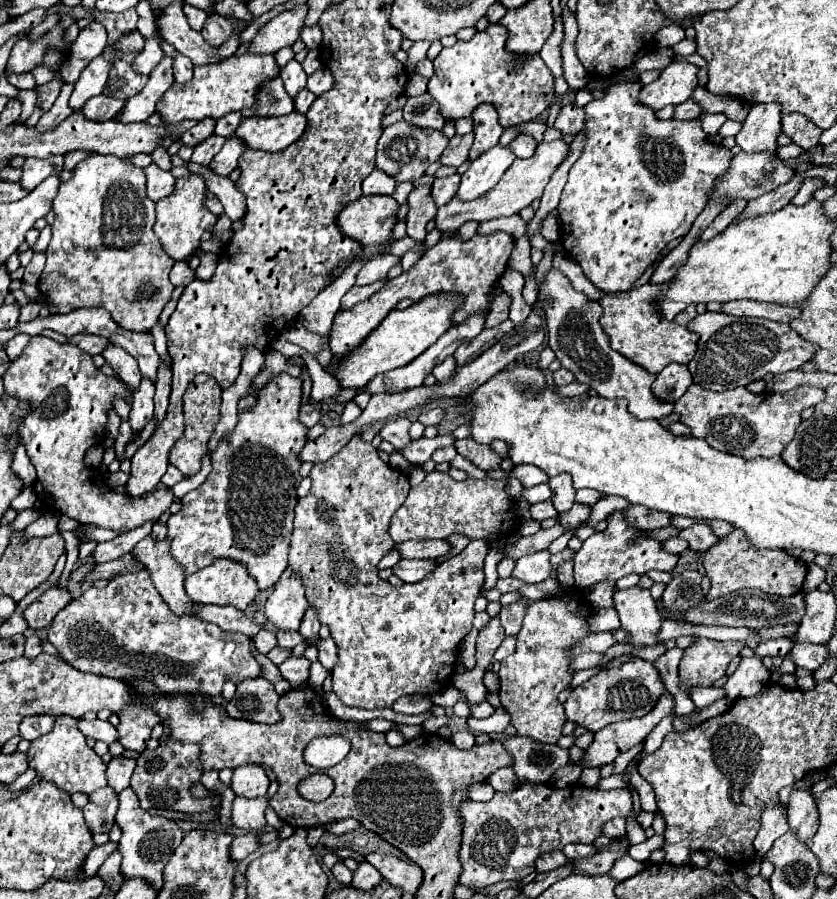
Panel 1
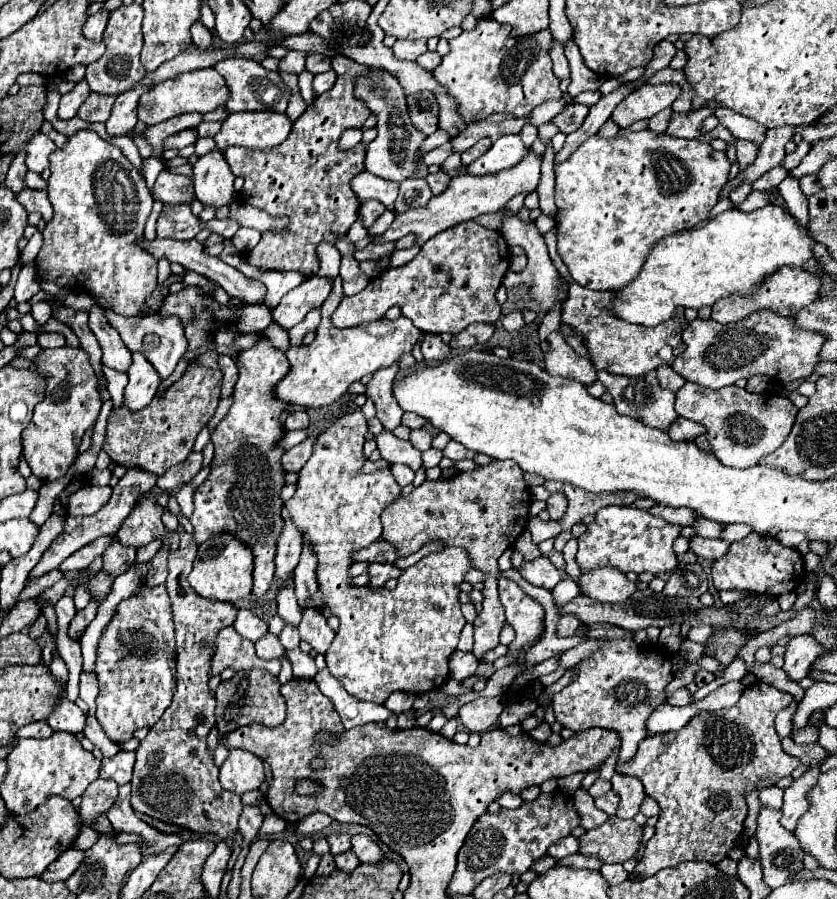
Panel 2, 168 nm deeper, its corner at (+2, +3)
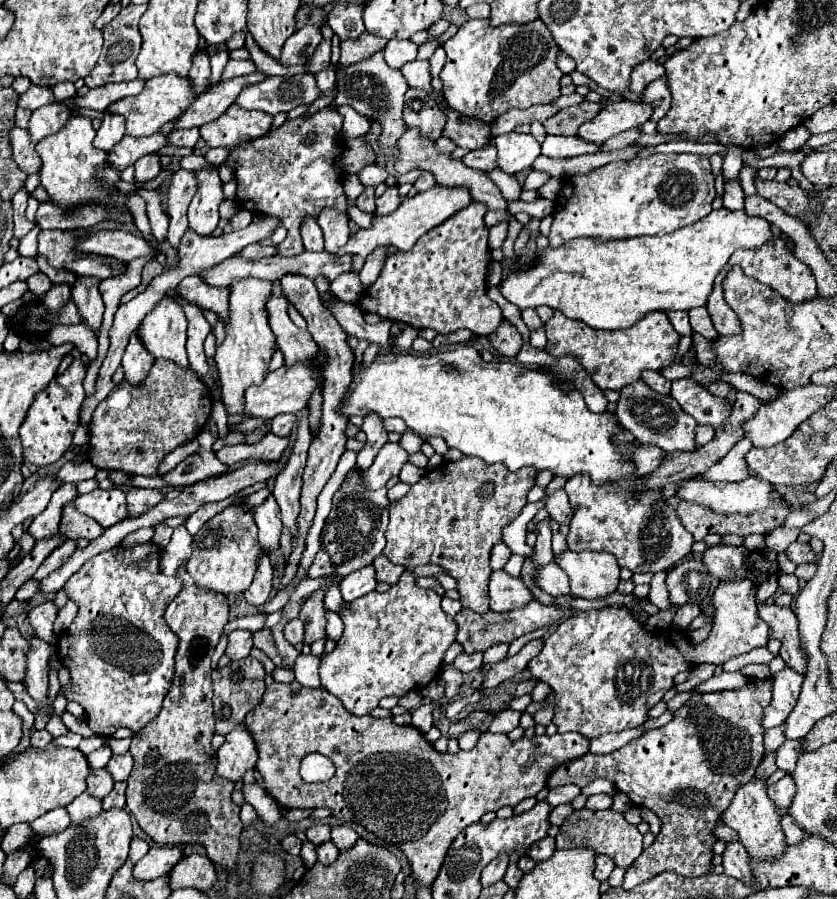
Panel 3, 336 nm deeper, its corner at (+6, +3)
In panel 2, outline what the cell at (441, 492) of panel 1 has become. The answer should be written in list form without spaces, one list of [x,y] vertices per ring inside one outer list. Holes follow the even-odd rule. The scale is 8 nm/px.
[[[494,460],[476,466],[470,472],[460,472],[450,478],[426,480],[408,496],[396,498],[382,512],[382,538],[388,540],[400,558],[414,554],[426,542],[440,542],[444,546],[458,546],[468,552],[470,564],[486,574],[482,616],[474,620],[474,656],[498,646],[498,634],[504,626],[504,610],[498,598],[498,556],[514,546],[516,538],[526,530],[528,512],[532,504],[530,488],[524,482],[524,472],[516,462]]]

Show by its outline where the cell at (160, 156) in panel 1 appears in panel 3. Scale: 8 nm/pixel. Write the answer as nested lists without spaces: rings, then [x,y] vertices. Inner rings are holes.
[[[190,154],[190,156],[184,156],[184,158],[180,160],[180,166],[182,166],[184,170],[198,170],[198,168],[210,168],[212,164],[208,164],[208,162],[204,160],[204,156]]]

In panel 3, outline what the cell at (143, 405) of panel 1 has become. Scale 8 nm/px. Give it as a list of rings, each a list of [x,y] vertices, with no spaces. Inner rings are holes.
[[[134,334],[130,338],[130,344],[126,346],[126,352],[122,358],[124,380],[128,380],[132,386],[140,386],[148,378],[152,364],[154,364],[154,358],[150,358],[150,354],[142,346],[138,334]]]

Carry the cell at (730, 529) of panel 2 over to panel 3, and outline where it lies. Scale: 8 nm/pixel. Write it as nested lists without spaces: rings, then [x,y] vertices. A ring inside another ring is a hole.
[[[748,534],[742,538],[744,540],[744,546],[754,552],[754,550],[764,550],[766,544],[764,544],[764,536],[762,534]]]

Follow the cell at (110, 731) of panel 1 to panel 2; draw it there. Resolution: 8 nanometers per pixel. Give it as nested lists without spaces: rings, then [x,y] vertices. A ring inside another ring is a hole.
[[[62,698],[62,702],[58,702],[58,706],[54,706],[54,710],[50,712],[50,718],[46,718],[48,726],[52,730],[66,730],[66,732],[82,732],[84,722],[86,722],[86,714],[68,698]]]

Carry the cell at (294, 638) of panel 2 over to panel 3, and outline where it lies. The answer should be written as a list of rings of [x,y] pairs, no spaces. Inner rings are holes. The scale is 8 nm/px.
[[[298,618],[290,620],[290,622],[284,626],[284,638],[286,638],[290,644],[302,642],[302,638],[304,638],[304,626],[302,626],[302,622],[300,622]]]

